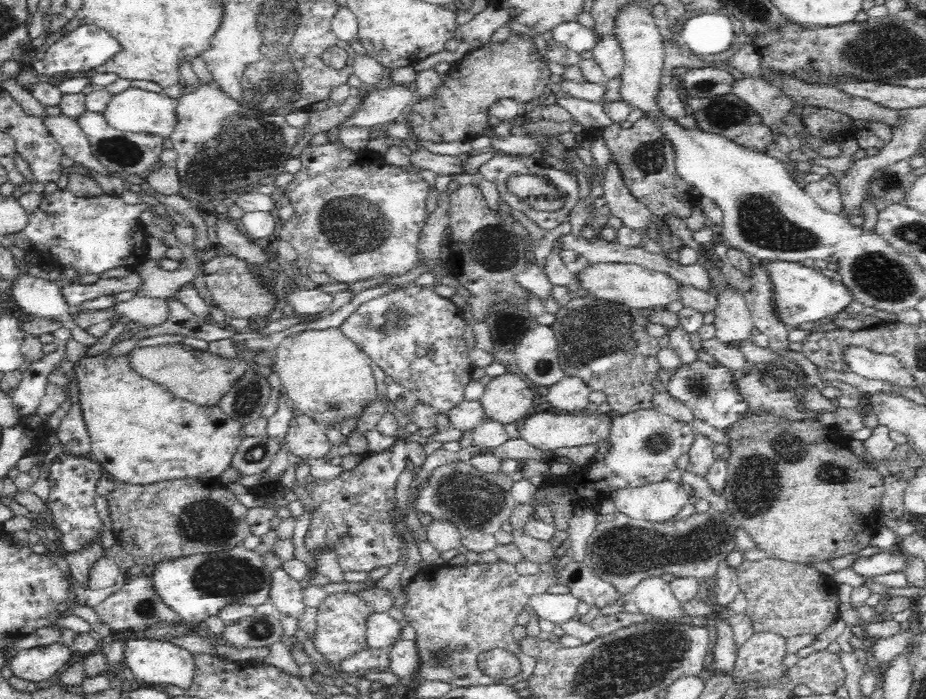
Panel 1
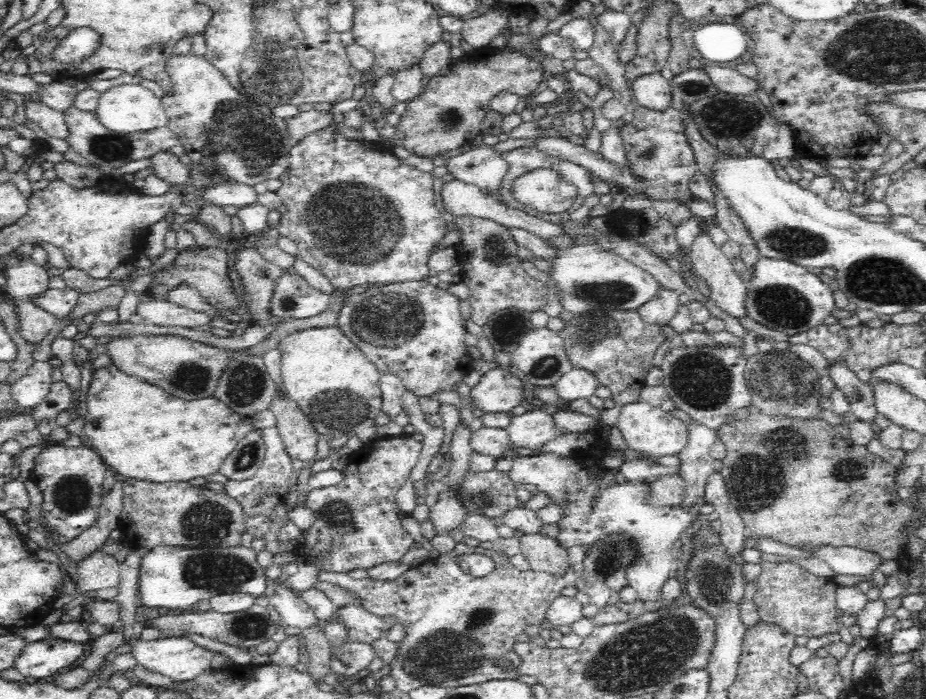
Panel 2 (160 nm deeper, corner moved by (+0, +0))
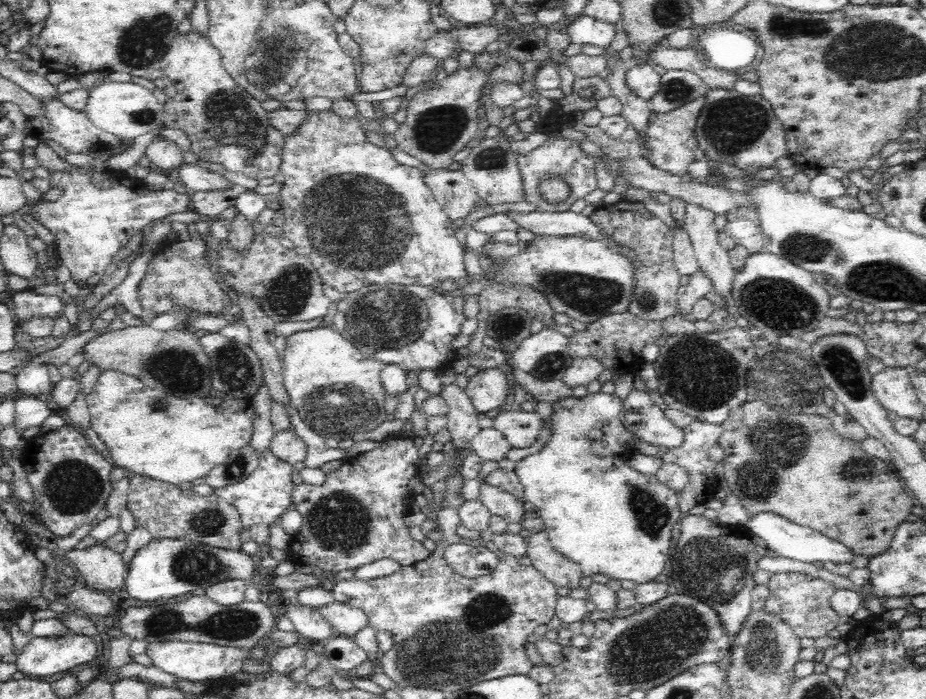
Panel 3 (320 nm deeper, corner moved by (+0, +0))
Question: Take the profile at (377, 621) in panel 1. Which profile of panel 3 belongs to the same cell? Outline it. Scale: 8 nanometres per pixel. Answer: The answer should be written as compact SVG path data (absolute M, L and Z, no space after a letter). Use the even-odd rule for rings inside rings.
M333 602L318 608L326 622L331 624L333 635L353 638L358 632L370 626L370 617L363 610L355 606Z

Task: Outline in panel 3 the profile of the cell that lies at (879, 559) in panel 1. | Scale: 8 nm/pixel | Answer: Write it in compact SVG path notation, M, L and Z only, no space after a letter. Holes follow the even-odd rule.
M758 514L754 518L749 518L744 524L754 535L759 536L766 544L767 548L774 551L777 556L792 558L800 562L832 562L832 564L852 564L856 560L856 553L843 542L832 540L811 528L792 524L781 516L775 514Z

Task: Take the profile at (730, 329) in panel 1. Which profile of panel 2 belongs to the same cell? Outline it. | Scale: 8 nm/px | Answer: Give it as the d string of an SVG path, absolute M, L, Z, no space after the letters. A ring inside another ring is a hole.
M706 230L693 240L689 250L689 256L692 262L693 270L697 276L702 278L710 288L710 298L714 304L730 318L742 320L748 317L746 309L746 298L748 297L748 285L741 281L741 278L733 271L731 260L718 248L706 233Z

